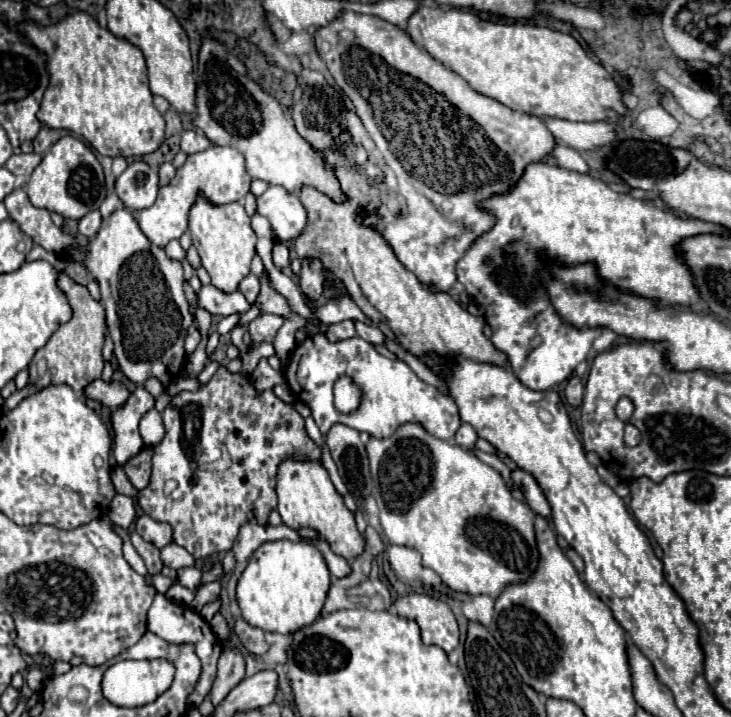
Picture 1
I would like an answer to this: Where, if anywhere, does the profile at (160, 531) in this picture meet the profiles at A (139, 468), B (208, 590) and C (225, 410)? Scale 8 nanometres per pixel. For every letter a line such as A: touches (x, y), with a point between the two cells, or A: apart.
A: apart
B: apart
C: touches (161, 521)

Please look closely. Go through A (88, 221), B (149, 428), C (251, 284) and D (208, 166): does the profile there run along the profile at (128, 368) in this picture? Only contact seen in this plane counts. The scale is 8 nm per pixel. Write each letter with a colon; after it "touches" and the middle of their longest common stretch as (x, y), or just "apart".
A: touches (99, 229)
B: apart
C: apart
D: touches (145, 233)

